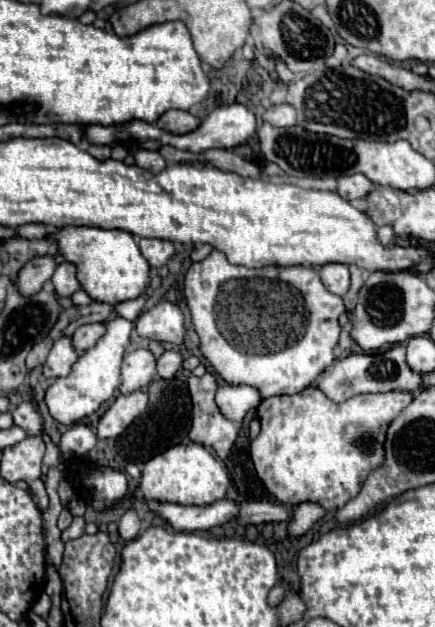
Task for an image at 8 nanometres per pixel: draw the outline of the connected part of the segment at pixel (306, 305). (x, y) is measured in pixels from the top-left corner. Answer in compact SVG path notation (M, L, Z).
M213 250L205 260L195 262L187 274L185 274L185 298L187 298L187 306L191 310L191 318L195 324L195 330L201 338L201 352L207 358L207 362L215 368L215 372L231 386L239 386L239 384L249 384L253 388L257 388L261 392L261 398L271 398L271 396L279 396L279 394L297 394L301 390L305 390L307 386L311 386L315 382L315 378L323 372L325 366L333 364L333 348L339 342L339 334L341 334L341 326L337 322L337 318L345 312L343 300L335 294L331 294L319 274L311 268L311 266L263 266L263 268L245 268L245 266L233 266L227 262L225 254L219 250Z

